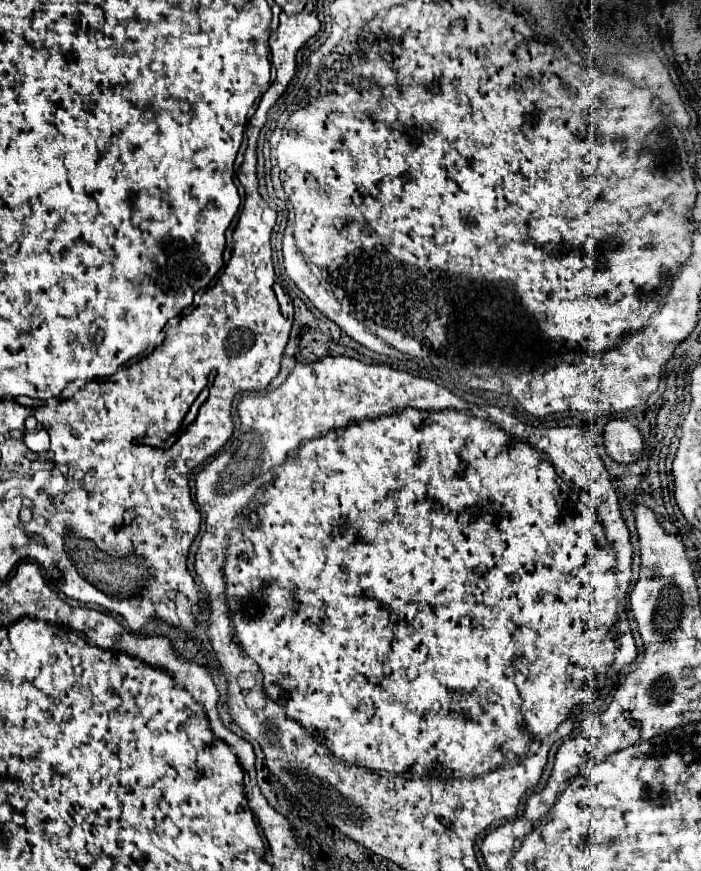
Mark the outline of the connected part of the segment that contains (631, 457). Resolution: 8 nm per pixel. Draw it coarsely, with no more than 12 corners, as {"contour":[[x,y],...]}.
{"contour":[[610,420],[602,438],[606,454],[632,464],[644,454],[640,430]]}

